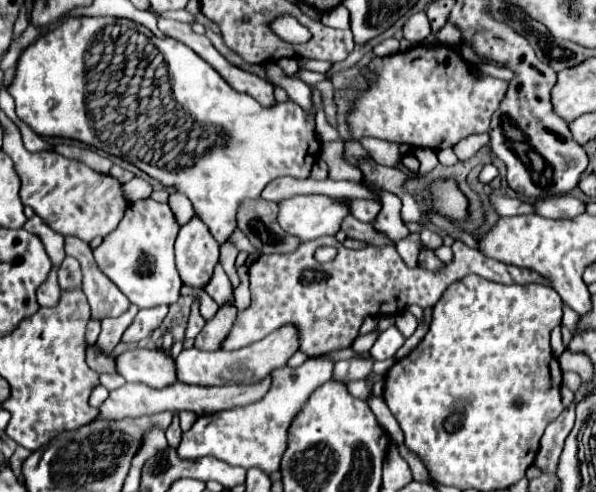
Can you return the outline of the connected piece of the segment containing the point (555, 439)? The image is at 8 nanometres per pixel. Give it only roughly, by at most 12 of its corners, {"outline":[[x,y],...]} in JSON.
{"outline":[[573,402],[546,427],[536,465],[556,471],[575,418]]}

